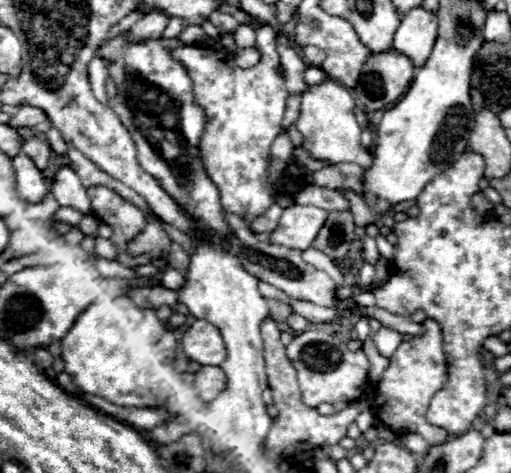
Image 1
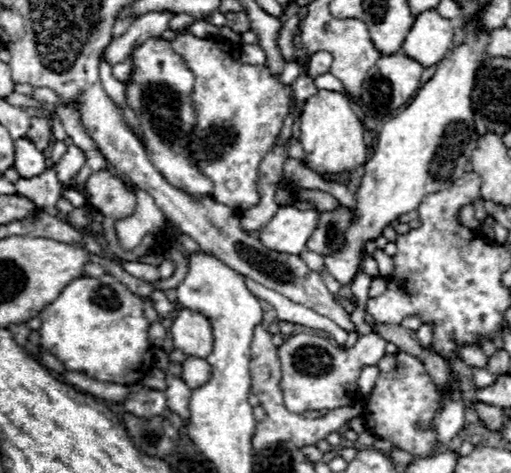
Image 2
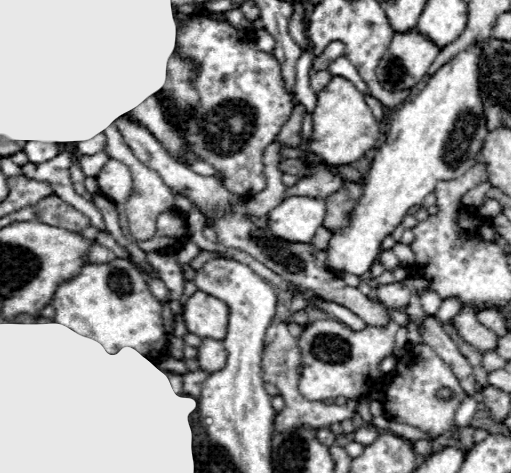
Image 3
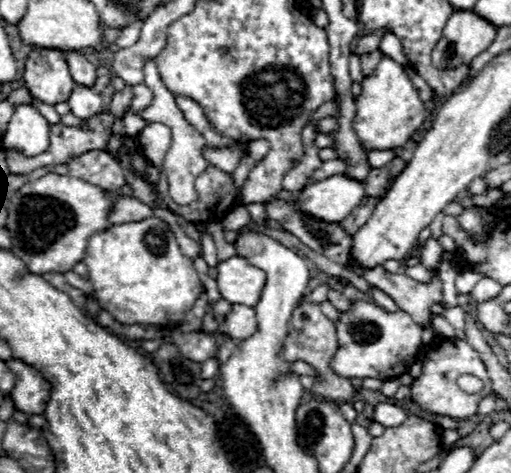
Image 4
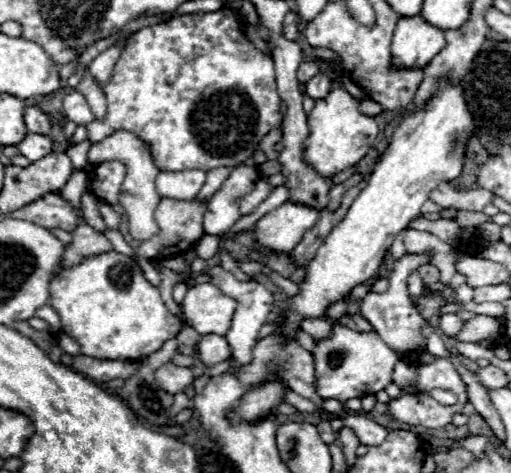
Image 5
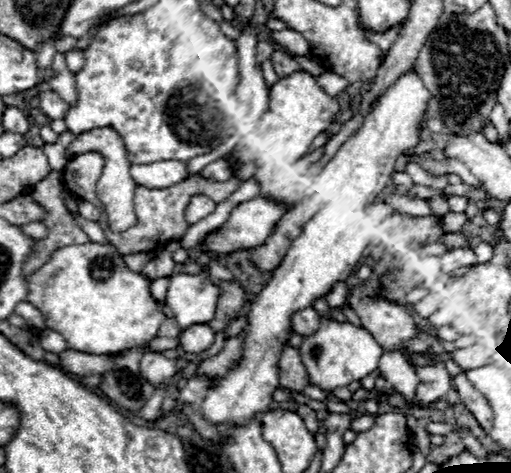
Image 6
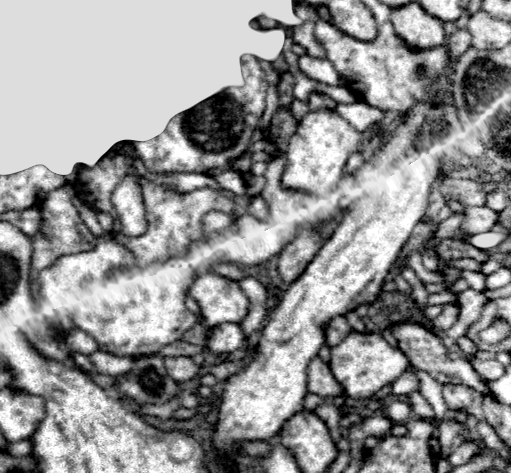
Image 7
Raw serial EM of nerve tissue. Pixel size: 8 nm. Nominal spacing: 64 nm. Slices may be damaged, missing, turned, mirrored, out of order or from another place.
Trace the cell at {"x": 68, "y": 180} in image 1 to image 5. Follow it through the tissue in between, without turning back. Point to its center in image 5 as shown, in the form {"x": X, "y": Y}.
{"x": 196, "y": 89}

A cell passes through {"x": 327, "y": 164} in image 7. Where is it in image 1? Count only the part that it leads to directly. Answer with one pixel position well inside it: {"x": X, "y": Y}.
{"x": 327, "y": 121}

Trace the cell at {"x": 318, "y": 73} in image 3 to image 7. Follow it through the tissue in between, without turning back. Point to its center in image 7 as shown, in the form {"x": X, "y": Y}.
{"x": 316, "y": 101}

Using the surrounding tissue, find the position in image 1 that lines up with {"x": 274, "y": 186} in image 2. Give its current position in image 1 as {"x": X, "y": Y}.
{"x": 275, "y": 186}

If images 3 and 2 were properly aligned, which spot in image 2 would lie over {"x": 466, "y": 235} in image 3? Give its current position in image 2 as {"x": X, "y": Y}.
{"x": 452, "y": 250}

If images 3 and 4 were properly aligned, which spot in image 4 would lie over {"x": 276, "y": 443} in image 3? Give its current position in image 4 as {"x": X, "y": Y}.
{"x": 298, "y": 417}

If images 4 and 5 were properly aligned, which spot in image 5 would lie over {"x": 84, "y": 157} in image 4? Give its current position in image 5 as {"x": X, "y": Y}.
{"x": 42, "y": 201}

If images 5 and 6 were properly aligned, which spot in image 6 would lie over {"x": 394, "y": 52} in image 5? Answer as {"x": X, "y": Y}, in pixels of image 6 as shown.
{"x": 355, "y": 25}

